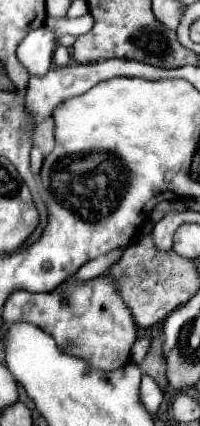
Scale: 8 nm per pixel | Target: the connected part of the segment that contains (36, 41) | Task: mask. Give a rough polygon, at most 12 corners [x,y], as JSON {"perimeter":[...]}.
{"perimeter":[[42,25],[18,45],[30,75],[52,65],[56,33]]}

